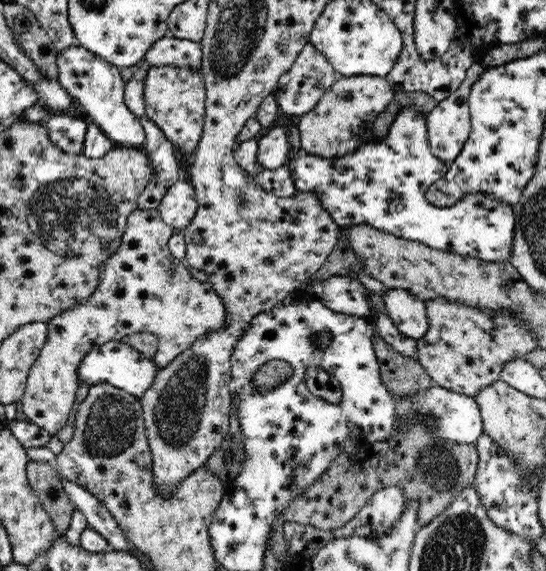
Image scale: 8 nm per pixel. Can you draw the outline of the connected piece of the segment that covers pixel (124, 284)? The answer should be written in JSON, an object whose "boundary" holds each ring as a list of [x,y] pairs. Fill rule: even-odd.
{"boundary":[[[158,209],[131,212],[119,248],[107,258],[105,268],[100,270],[99,285],[95,293],[85,302],[67,308],[65,312],[53,316],[48,322],[49,334],[35,358],[26,380],[21,397],[21,410],[27,421],[37,423],[50,434],[56,434],[67,424],[67,418],[75,404],[75,392],[79,388],[77,368],[85,354],[109,341],[121,341],[124,336],[138,332],[149,332],[158,336],[160,351],[154,354],[153,361],[159,369],[169,366],[173,358],[191,348],[191,344],[211,332],[219,332],[225,326],[227,311],[223,300],[216,294],[209,280],[201,282],[194,279],[183,265],[183,260],[175,257],[169,250],[168,240],[175,230],[163,222]]]}

